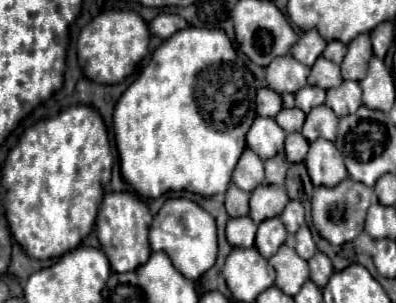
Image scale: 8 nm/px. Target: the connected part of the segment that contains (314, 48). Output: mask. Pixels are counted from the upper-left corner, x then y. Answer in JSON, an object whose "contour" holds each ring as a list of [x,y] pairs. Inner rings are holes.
{"contour":[[[309,30],[309,32],[305,32],[299,40],[297,40],[297,44],[291,48],[291,56],[295,58],[295,60],[299,60],[301,64],[305,64],[305,66],[313,66],[315,64],[315,60],[321,56],[321,52],[325,50],[325,46],[327,46],[327,42],[321,38],[321,34],[317,32],[317,30]]]}

